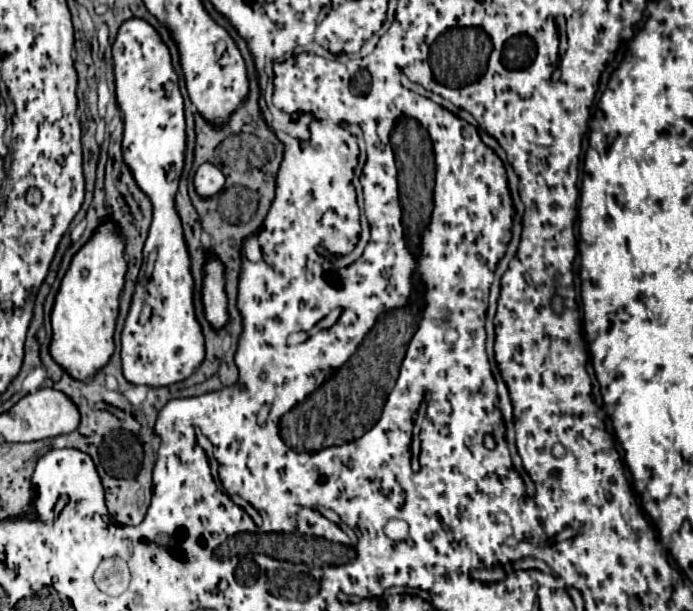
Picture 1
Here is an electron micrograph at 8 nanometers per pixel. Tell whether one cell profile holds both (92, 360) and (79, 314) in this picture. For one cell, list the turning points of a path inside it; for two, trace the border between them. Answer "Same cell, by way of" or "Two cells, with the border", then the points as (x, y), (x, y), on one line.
Same cell, by way of (80, 338)

